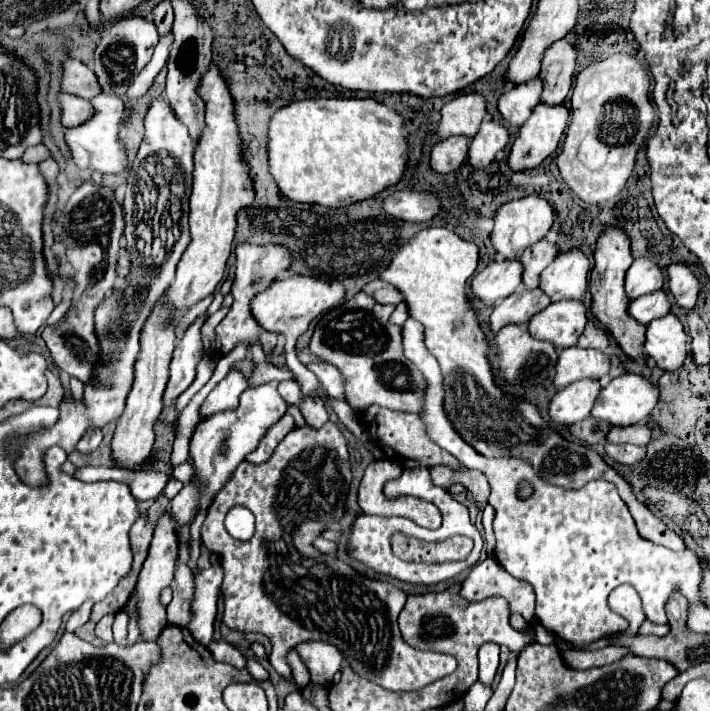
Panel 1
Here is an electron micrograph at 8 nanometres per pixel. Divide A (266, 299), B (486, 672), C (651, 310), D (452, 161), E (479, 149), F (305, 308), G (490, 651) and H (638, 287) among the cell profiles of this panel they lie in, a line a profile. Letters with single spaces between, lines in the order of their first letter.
A F
B G
C
D
E
H

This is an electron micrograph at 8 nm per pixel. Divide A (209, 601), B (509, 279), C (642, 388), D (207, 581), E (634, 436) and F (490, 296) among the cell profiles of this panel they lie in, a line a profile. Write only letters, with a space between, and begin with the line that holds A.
A D
B F
C
E

